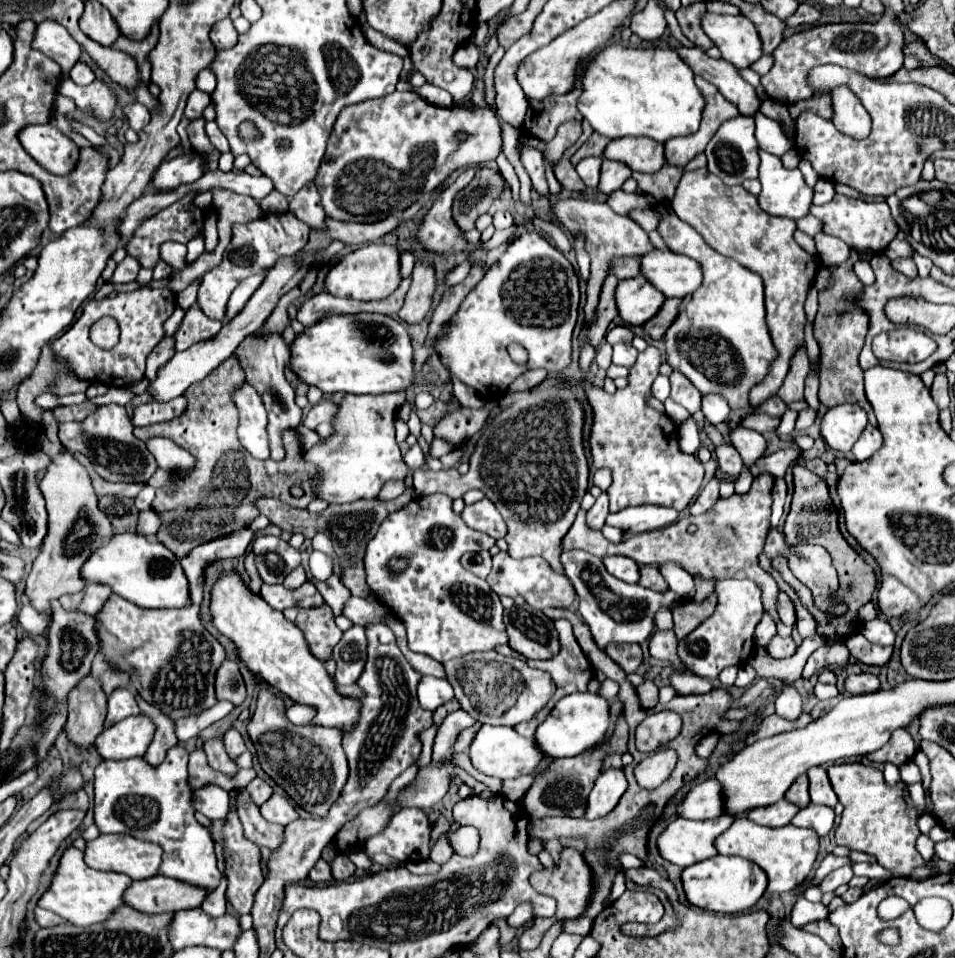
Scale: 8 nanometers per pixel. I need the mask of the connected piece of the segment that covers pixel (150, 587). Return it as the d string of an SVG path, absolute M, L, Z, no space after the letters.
M116 533L104 547L100 547L82 569L86 581L100 581L112 587L112 591L138 607L164 607L178 609L190 605L188 579L182 571L180 559L160 545L148 541L138 533Z

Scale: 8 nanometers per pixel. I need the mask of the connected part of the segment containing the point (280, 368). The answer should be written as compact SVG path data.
M256 331L256 333L250 333L244 337L244 341L236 347L234 351L242 371L244 371L244 377L246 377L246 383L252 385L258 395L262 397L262 403L268 411L268 435L270 435L270 453L272 453L272 459L280 461L284 459L284 449L280 445L280 433L282 429L294 429L300 425L302 421L302 409L296 405L296 395L294 395L294 389L290 387L290 383L286 381L284 377L284 369L286 369L286 363L288 363L288 345L284 343L282 335L276 335L276 333L262 333L262 331Z

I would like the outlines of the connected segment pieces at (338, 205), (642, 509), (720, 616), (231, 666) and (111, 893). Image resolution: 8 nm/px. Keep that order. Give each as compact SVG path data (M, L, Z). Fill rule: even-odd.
M394 91L386 97L362 101L342 109L328 137L326 153L322 157L314 183L318 187L324 211L334 219L378 221L388 215L400 217L406 207L422 199L420 195L430 193L434 187L446 181L452 171L496 161L500 153L502 153L502 125L488 105L468 107L460 103L450 109L440 109L426 103L416 93ZM456 131L466 131L468 141L458 145L454 141Z
M640 505L640 507L628 507L618 513L610 513L606 519L606 525L618 527L622 531L646 533L654 529L662 529L672 525L678 519L678 511L672 507L658 507L658 505Z
M726 579L716 583L718 605L714 615L704 619L690 635L678 641L678 659L694 675L704 679L716 679L724 667L744 665L754 651L754 627L762 617L760 587L750 579Z
M226 659L216 673L216 701L232 701L238 707L246 699L244 691L246 687L238 663Z
M68 847L64 851L62 859L60 859L58 871L52 877L50 887L40 897L38 905L42 909L54 911L56 915L60 915L64 921L68 921L72 925L86 927L86 925L94 925L94 923L100 923L100 921L108 919L110 913L112 913L112 909L116 909L116 907L122 905L120 897L122 897L124 889L130 883L132 883L132 879L126 877L126 875L104 873L104 871L96 871L96 869L88 867L84 863L84 853L78 851L78 849L74 849L74 847Z

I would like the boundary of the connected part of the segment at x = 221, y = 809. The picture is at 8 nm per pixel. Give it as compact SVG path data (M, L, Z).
M210 783L210 785L204 785L200 789L194 789L192 805L198 813L206 815L208 819L222 821L228 815L230 797L228 797L228 791Z

